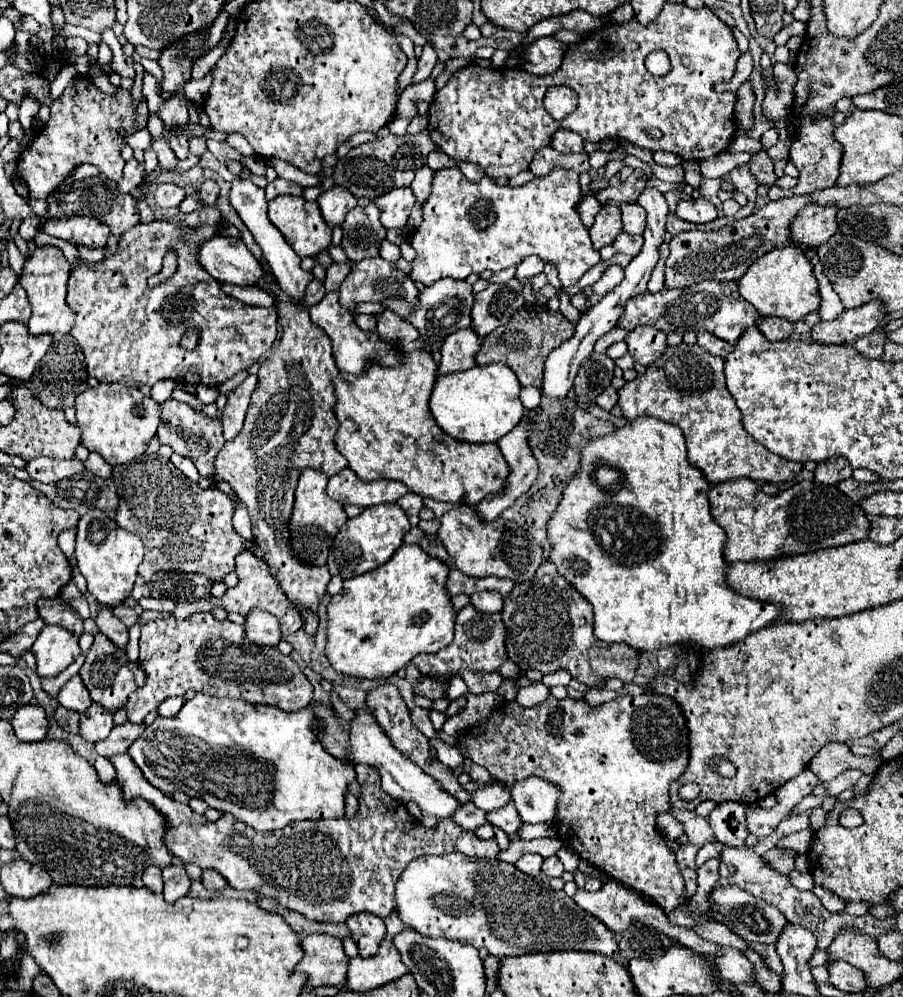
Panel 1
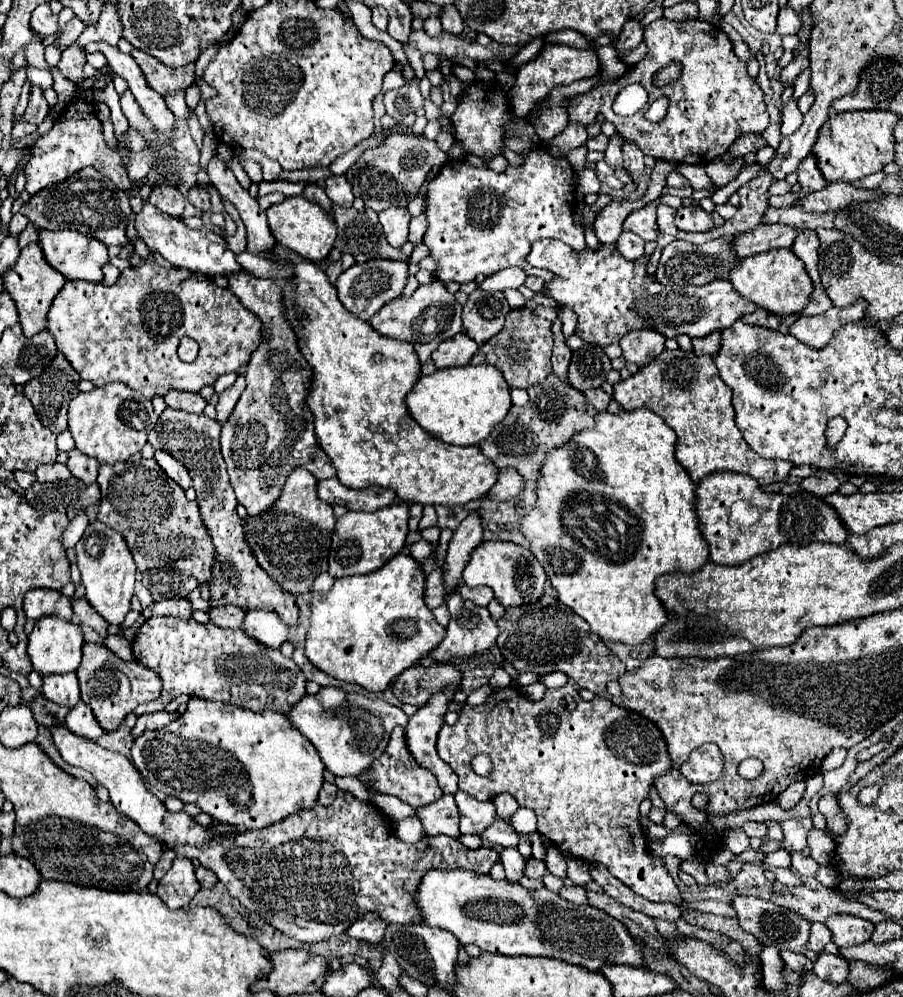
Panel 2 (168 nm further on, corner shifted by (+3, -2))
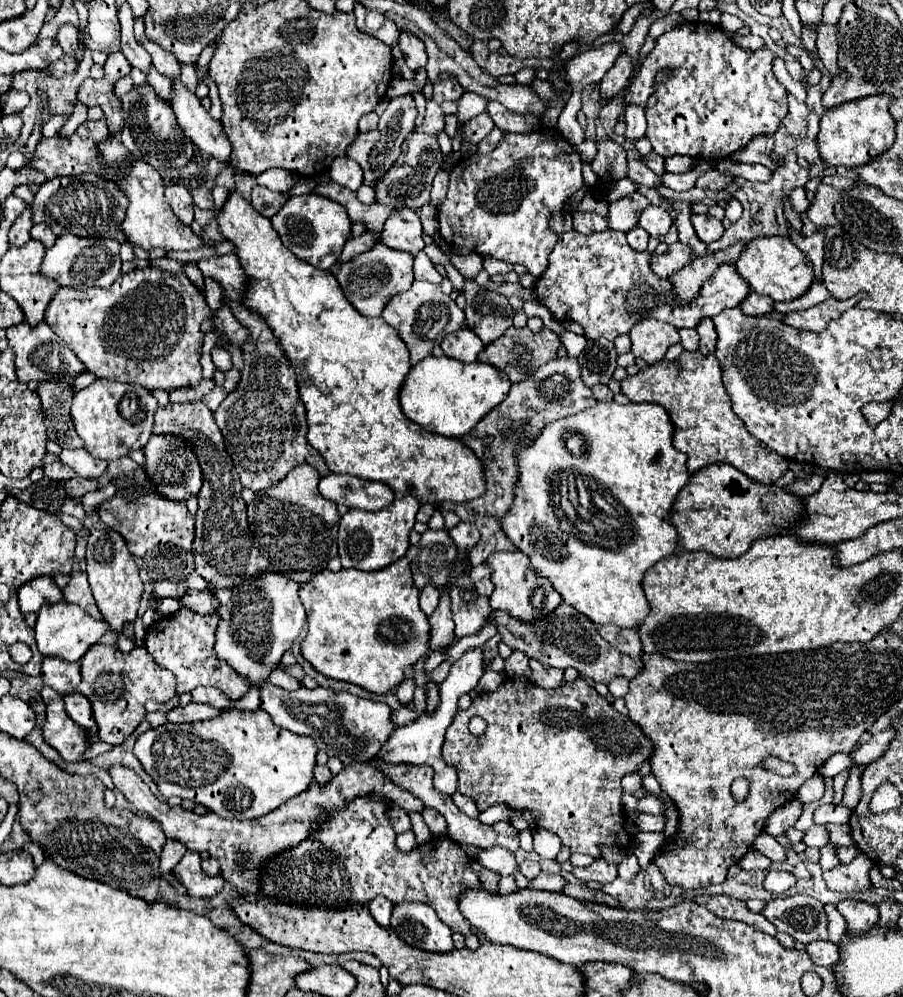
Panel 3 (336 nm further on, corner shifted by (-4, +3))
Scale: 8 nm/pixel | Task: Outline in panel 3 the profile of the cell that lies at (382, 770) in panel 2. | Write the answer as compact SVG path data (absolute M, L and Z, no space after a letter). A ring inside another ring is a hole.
M114 763L106 771L110 773L116 789L126 797L126 801L138 813L146 813L150 819L156 819L162 825L164 835L168 839L182 841L192 851L198 851L198 853L206 851L212 857L216 857L220 861L220 869L222 869L224 879L230 885L234 885L236 891L244 897L260 893L260 873L262 873L262 869L264 869L262 865L266 861L270 861L274 855L280 855L282 851L286 851L290 847L296 847L298 843L306 841L308 837L314 837L314 833L320 829L320 823L322 823L320 815L322 813L340 811L352 799L362 797L362 795L370 795L374 791L390 797L398 807L402 807L408 813L422 813L422 809L424 809L424 803L420 799L416 799L408 791L396 787L394 783L390 783L384 777L384 773L374 769L370 763L346 765L338 775L332 777L332 781L328 785L318 785L314 781L306 789L306 793L282 803L282 807L278 807L278 811L272 811L270 815L250 819L250 821L222 819L222 817L214 815L212 811L208 811L206 815L194 815L192 811L186 811L182 805L170 807L166 801L158 801L152 795L152 791L148 789L148 785L132 769Z

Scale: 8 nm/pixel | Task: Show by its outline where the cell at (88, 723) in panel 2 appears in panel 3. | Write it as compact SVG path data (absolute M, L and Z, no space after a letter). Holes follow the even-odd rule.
M70 693L64 697L64 705L66 705L66 713L70 715L70 719L74 723L78 723L82 729L90 731L92 735L96 735L96 723L92 717L92 707L84 695Z

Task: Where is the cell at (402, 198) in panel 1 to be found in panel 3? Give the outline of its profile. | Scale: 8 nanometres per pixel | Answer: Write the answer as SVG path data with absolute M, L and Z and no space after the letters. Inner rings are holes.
M400 209L384 223L382 243L394 251L406 251L416 255L424 249L420 217L412 209Z

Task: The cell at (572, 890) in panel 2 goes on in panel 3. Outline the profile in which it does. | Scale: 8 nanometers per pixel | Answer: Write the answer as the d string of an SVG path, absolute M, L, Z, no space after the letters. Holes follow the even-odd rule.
M540 873L534 881L528 883L528 889L542 889L542 891L562 891L566 885L566 879L554 873Z

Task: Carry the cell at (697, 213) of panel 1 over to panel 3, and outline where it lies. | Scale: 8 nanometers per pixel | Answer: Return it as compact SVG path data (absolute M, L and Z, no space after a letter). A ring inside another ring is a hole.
M692 215L692 225L696 229L696 235L708 245L708 243L714 243L722 237L724 233L724 227L718 219L710 217L710 215Z

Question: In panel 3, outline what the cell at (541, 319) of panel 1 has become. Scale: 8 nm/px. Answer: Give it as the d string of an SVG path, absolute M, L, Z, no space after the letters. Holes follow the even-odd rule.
M510 327L500 339L496 339L494 343L486 345L486 349L478 355L478 361L482 363L490 363L494 367L498 367L500 371L504 371L508 375L508 379L514 381L522 381L528 375L532 375L542 363L550 361L556 357L556 351L560 347L558 335L550 329L542 329L540 333L532 333L528 327Z

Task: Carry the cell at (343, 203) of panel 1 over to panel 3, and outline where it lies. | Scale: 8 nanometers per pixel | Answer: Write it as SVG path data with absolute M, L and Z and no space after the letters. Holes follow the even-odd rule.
M338 157L332 161L330 177L346 189L358 191L358 187L362 185L362 167L358 167L358 163L354 163L348 157Z

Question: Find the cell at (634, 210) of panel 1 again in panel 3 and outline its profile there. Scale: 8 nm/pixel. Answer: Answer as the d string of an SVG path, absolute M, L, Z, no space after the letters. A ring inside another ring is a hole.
M650 205L642 211L642 217L640 217L640 223L638 223L642 229L646 229L650 233L650 237L664 237L670 227L672 227L672 217L662 209L662 207L656 207L656 205Z

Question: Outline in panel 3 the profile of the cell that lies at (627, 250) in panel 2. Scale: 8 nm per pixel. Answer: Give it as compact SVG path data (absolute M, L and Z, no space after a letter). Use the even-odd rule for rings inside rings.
M634 227L634 229L630 229L626 233L626 239L628 239L628 245L634 251L646 251L646 245L648 245L650 235L646 235L646 231L642 231L642 227Z

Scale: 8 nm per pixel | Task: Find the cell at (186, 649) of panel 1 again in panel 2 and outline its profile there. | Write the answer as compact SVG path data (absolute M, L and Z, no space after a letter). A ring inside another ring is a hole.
M155 616L143 622L143 626L137 630L137 636L133 640L133 654L135 660L143 666L151 668L159 674L163 682L163 690L159 700L141 704L135 708L135 716L141 716L145 712L157 712L163 710L171 700L179 696L197 696L205 700L219 700L227 704L235 704L249 710L273 710L287 714L287 708L291 704L297 704L305 692L305 676L299 670L299 666L285 658L279 648L263 648L263 644L255 644L243 630L231 630L231 628L219 628L215 624L199 624L195 620L177 620L167 616Z

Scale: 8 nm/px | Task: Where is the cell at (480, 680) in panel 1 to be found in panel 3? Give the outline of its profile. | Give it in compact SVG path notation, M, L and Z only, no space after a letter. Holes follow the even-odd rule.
M406 677L406 679L404 679L400 685L398 685L398 689L396 689L396 697L400 699L400 703L402 703L402 705L412 703L414 689L416 689L416 685L414 685L414 681L412 681L410 677Z

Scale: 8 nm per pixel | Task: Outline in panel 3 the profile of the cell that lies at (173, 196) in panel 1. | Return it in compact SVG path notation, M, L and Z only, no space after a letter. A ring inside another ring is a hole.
M182 185L166 187L166 201L170 203L174 215L184 225L190 225L194 221L194 203L192 203L192 195L186 187L182 187Z

